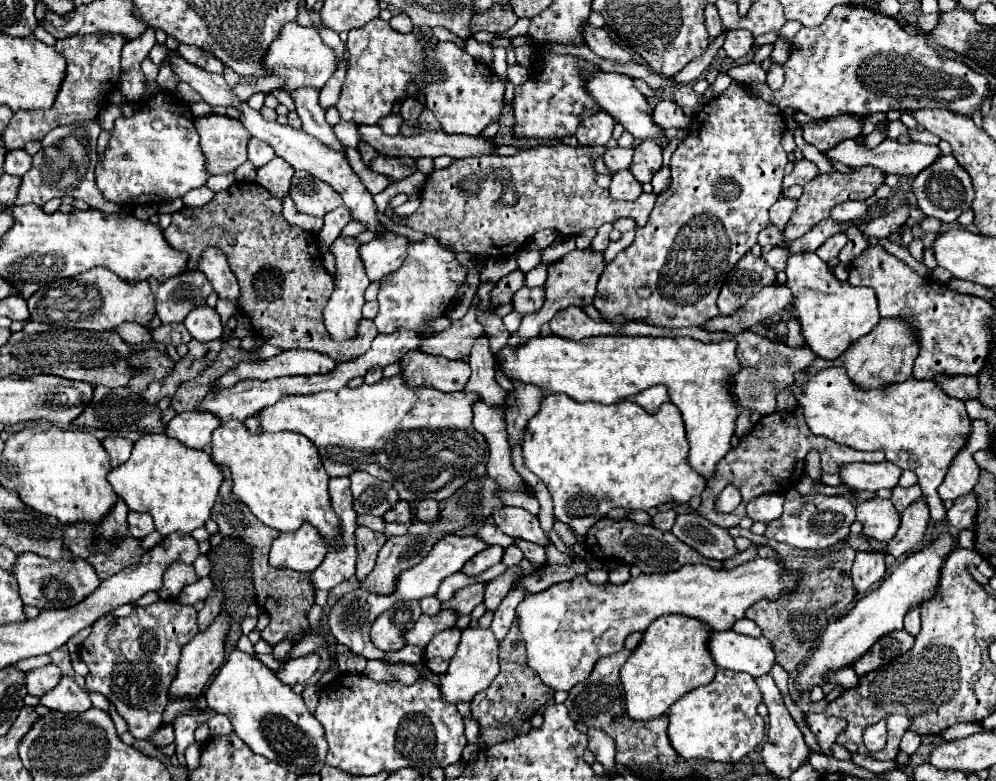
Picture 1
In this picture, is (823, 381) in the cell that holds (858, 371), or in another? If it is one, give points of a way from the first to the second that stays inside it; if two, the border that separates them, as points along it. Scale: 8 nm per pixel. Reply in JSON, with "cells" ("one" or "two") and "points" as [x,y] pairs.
{"cells":"two","points":[[806,371],[818,373],[826,368],[842,367],[846,369],[850,380],[864,390],[890,386],[890,384],[905,382],[908,378],[913,377]]}

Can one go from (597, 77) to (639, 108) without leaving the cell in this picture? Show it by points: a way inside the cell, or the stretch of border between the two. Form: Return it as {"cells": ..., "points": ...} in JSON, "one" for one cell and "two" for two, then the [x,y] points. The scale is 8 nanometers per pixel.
{"cells":"one","points":[[621,90]]}

